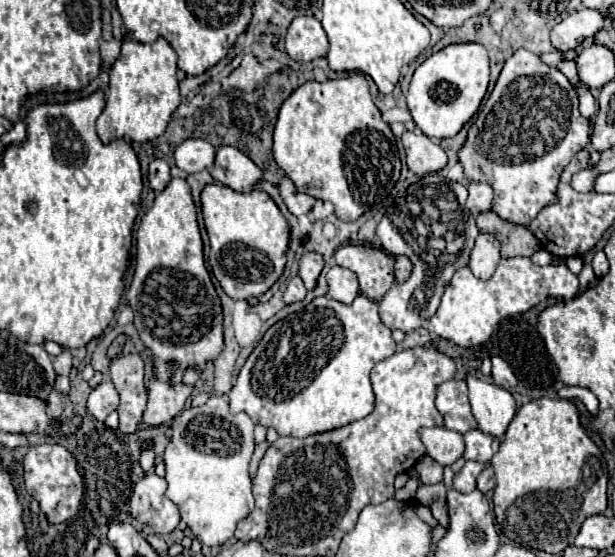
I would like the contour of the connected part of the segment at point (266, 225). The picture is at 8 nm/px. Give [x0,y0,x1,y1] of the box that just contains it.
[200,184,290,300]

